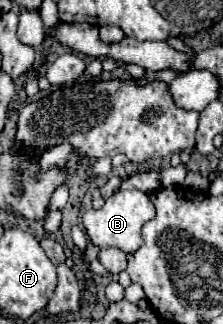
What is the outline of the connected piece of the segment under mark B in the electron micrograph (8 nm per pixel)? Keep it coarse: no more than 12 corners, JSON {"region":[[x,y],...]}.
{"region":[[142,190],[116,192],[82,218],[98,248],[136,252],[154,204]]}

